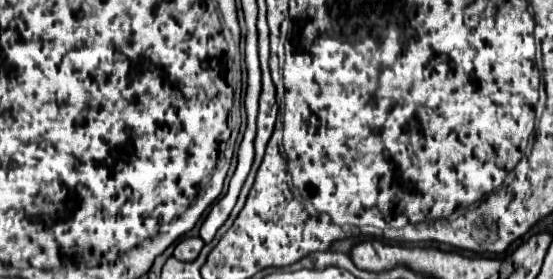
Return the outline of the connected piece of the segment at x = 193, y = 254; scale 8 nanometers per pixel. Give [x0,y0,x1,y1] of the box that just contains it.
[174,237,204,261]

